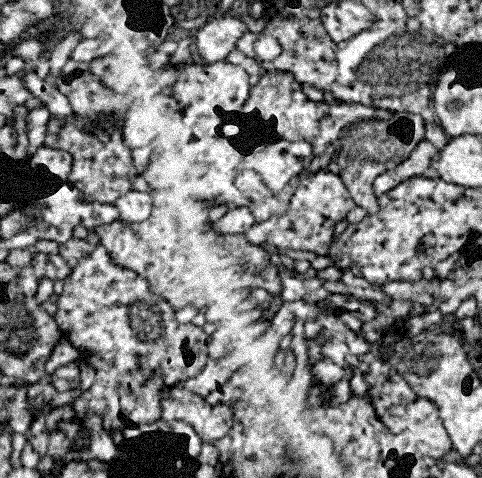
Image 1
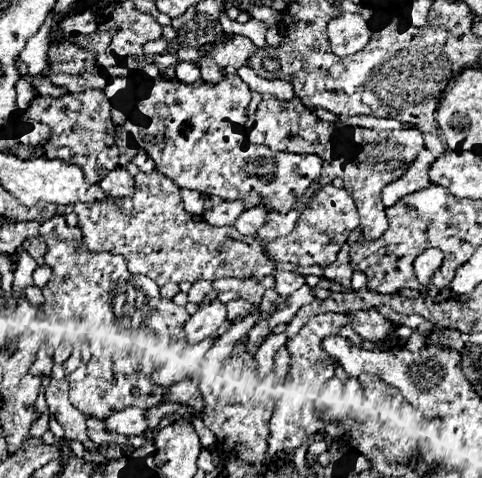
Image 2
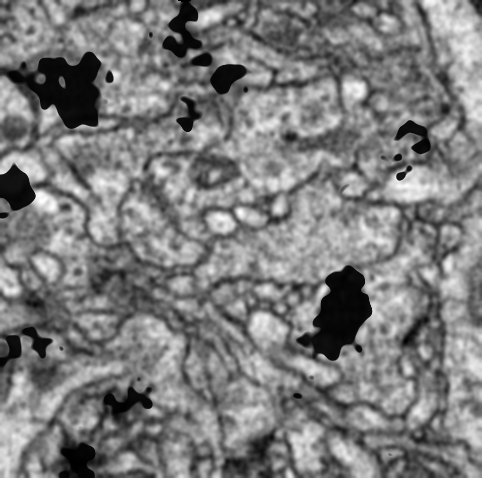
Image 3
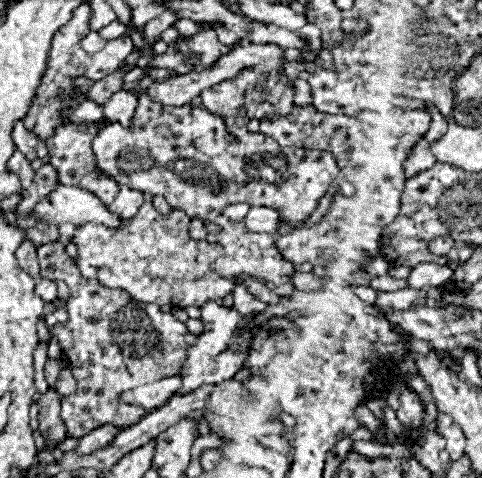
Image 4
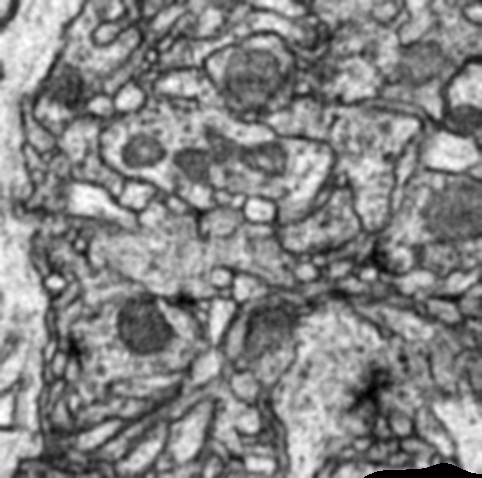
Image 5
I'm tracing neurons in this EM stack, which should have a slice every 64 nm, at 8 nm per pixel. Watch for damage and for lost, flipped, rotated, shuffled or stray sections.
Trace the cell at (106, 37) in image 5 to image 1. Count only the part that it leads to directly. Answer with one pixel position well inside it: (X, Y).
(88, 51)

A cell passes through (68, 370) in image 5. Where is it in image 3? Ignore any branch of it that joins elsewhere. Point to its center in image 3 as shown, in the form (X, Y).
(407, 369)

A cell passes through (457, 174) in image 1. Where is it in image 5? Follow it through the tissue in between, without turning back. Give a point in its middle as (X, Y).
(441, 150)

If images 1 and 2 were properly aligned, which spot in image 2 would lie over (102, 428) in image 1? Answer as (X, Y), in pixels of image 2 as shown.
(98, 412)

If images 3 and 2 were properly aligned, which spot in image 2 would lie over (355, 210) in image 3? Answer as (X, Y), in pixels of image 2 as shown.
(119, 208)

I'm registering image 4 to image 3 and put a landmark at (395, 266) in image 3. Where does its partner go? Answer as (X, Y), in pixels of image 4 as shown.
(80, 287)

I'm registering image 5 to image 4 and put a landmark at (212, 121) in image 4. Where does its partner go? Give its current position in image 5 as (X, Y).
(215, 86)

